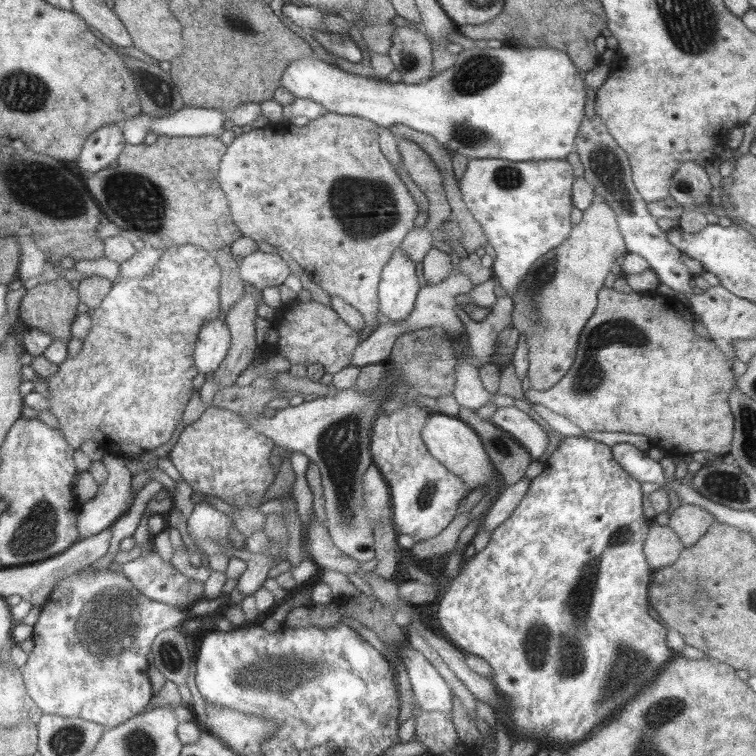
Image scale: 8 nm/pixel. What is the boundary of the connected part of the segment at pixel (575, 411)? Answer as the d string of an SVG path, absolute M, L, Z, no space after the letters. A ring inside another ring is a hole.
M601 288L598 293L597 307L582 329L577 344L578 350L568 372L552 388L539 391L530 387L526 390L525 396L533 404L542 404L554 413L566 417L571 423L574 423L585 432L623 432L644 435L650 439L652 448L657 447L666 455L674 457L701 451L707 451L716 456L726 456L732 450L734 416L729 405L729 396L733 391L733 386L735 386L736 378L727 356L716 346L714 341L707 340L695 333L695 322L695 314L691 307L674 296L652 293L642 294L636 291L627 294L613 288Z

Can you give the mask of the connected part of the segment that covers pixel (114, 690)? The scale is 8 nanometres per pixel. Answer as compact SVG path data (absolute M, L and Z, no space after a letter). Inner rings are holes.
M82 570L72 573L70 576L63 578L49 592L45 603L41 607L41 611L33 626L33 651L30 653L25 665L21 666L23 681L27 688L27 694L32 698L32 701L42 710L43 713L51 715L60 715L66 718L78 717L96 724L101 724L106 730L114 728L130 720L132 717L142 713L150 700L154 697L152 684L148 678L148 652L151 648L154 639L160 632L167 628L178 627L185 620L191 618L192 615L187 611L178 610L173 606L168 606L162 602L150 600L147 596L141 594L134 586L131 580L124 573L111 572L110 570Z

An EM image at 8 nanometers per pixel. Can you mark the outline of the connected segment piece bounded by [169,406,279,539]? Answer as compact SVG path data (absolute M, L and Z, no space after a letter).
M210 406L196 422L182 430L179 440L169 453L173 466L182 474L182 479L190 484L193 491L219 497L237 508L237 513L230 516L235 530L246 536L246 539L257 530L263 530L267 514L260 511L260 505L265 502L263 499L266 491L275 482L279 453L276 445L268 437L248 429L248 423L238 413Z

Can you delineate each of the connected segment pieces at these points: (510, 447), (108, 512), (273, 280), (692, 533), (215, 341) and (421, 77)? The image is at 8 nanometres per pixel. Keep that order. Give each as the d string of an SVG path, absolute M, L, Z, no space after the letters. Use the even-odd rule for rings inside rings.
M460 407L459 412L459 419L480 436L490 461L502 475L504 485L508 487L521 480L528 466L534 461L530 453L490 419L480 418L475 410Z
M104 453L101 462L106 465L108 479L106 479L104 485L99 486L98 495L95 498L79 505L80 511L77 514L79 540L86 540L91 536L100 534L104 529L111 528L118 517L130 508L137 495L132 491L133 476L126 468L123 456Z
M259 250L245 256L238 268L246 286L252 285L258 289L281 285L291 273L288 262L280 255Z
M684 503L669 516L669 527L680 537L681 543L685 547L694 546L697 540L700 540L704 536L708 529L715 523L715 516L708 512L704 507L700 505Z
M216 317L200 327L194 349L194 362L199 372L212 373L224 360L231 345L229 326Z
M420 26L396 27L391 34L390 58L395 70L400 72L401 82L418 84L430 79L434 70L432 47Z

